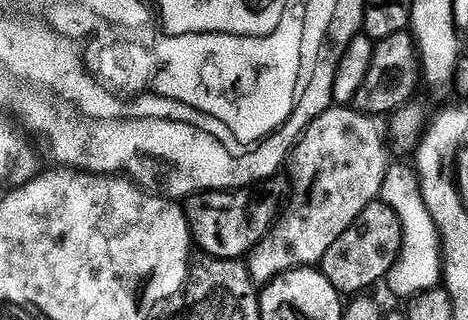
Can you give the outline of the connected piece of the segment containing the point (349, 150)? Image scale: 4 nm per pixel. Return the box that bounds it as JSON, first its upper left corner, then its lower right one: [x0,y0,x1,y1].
[246,108,390,287]

